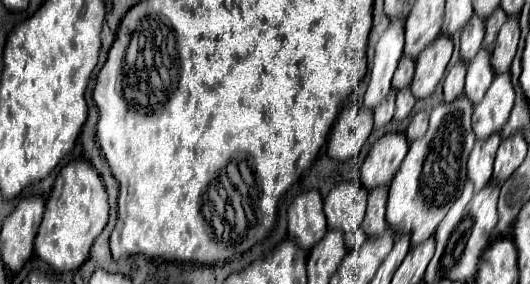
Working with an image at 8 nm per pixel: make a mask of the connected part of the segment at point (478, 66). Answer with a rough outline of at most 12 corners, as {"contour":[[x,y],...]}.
{"contour":[[485,48],[467,64],[465,96],[479,104],[493,78]]}

